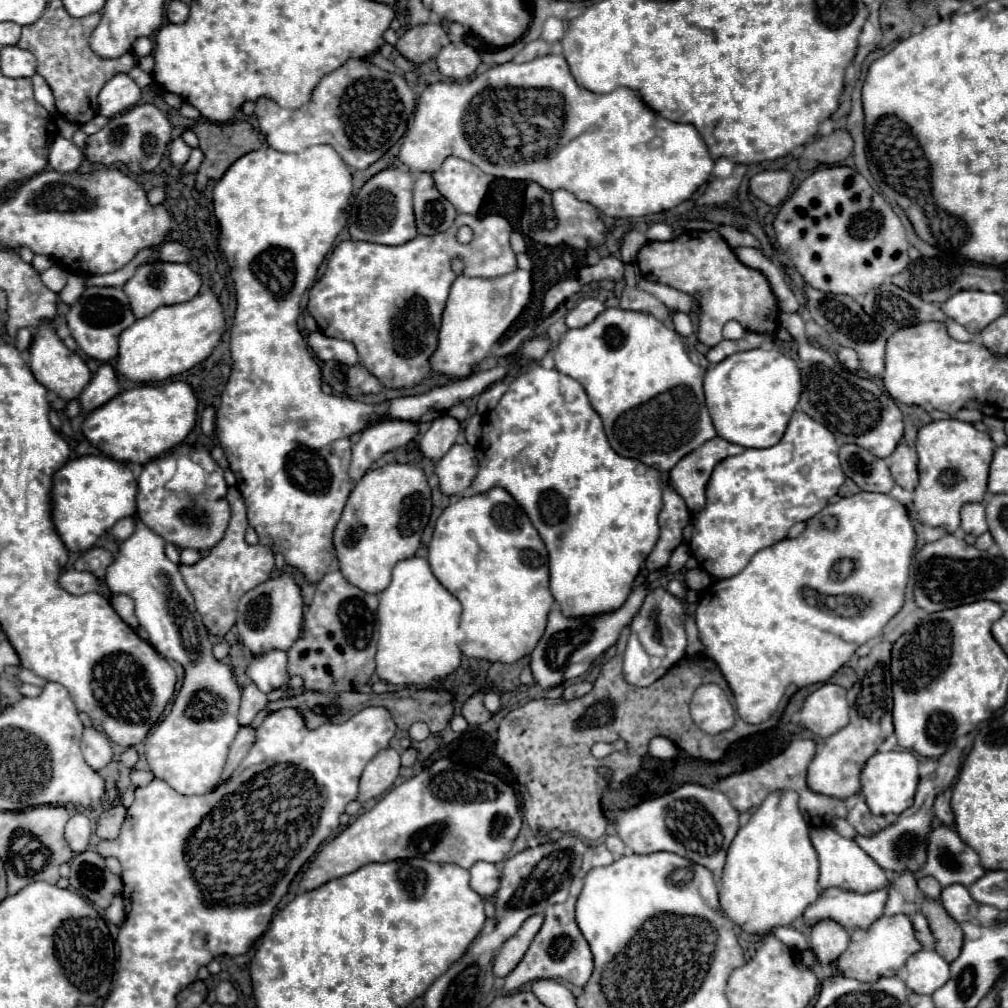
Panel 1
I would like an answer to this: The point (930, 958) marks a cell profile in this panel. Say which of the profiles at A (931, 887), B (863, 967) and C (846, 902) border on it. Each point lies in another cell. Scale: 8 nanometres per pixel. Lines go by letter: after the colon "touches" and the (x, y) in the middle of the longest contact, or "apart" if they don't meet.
A: apart
B: touches (909, 956)
C: apart

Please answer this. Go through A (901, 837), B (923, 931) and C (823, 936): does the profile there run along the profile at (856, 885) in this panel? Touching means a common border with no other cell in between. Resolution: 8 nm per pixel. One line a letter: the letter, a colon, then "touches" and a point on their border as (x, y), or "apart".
A: touches (873, 859)
B: apart
C: apart

